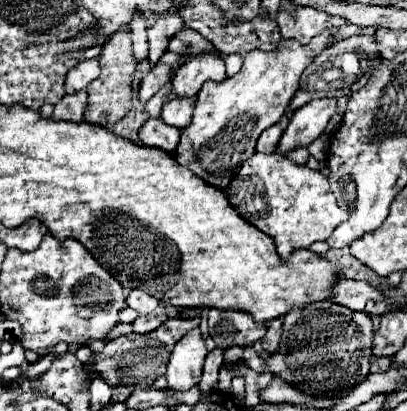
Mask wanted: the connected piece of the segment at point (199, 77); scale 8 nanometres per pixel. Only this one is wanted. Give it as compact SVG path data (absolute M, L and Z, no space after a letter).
M205 54L205 58L191 58L175 70L173 90L177 96L195 96L207 80L225 80L225 58Z

